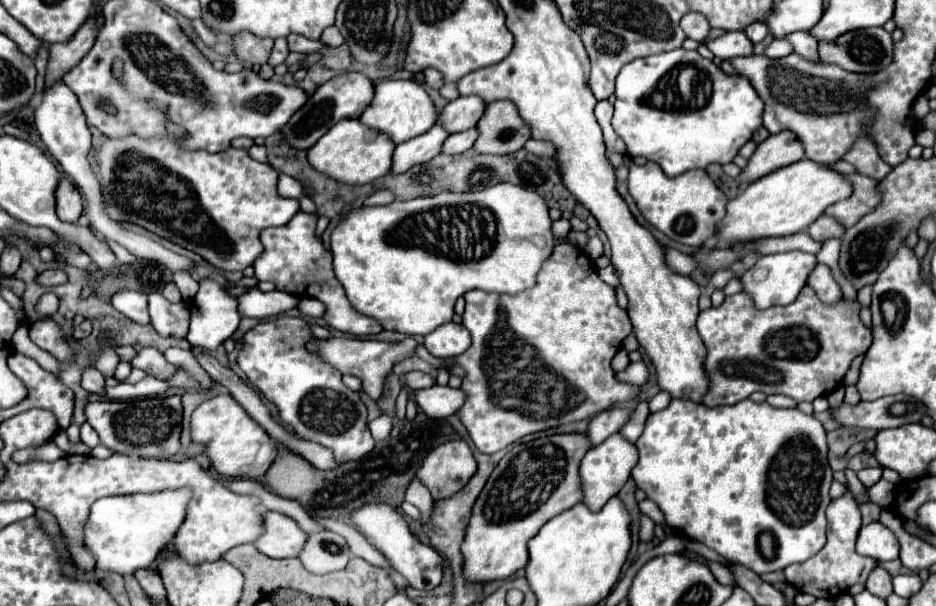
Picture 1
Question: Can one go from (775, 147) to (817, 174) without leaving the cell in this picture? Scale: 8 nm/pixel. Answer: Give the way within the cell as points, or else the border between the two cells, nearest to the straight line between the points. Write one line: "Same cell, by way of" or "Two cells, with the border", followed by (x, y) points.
Two cells, with the border (749, 183), (758, 181), (766, 177), (766, 174), (774, 173), (776, 170), (794, 164), (794, 162), (799, 162), (805, 157)

